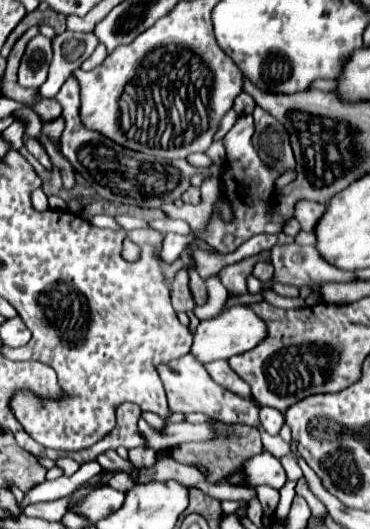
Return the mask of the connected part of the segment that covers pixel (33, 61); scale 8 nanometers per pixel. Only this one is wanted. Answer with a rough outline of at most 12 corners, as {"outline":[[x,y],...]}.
{"outline":[[36,35],[22,57],[18,83],[38,89],[52,59],[50,39]]}

